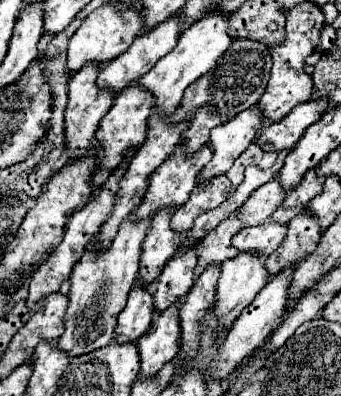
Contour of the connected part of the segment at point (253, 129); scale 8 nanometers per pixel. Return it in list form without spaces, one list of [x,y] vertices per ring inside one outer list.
[[[250,108],[250,110],[244,110],[242,114],[236,114],[236,118],[232,118],[230,122],[214,128],[210,136],[214,158],[202,168],[198,182],[224,174],[234,164],[234,160],[248,148],[248,144],[256,140],[262,126],[264,126],[262,114]]]

